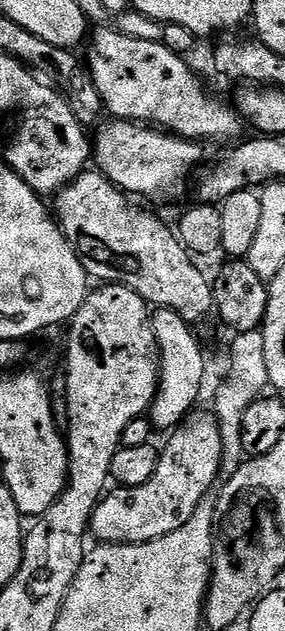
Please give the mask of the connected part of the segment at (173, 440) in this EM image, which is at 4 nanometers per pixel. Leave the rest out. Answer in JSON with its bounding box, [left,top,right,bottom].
[91,410,223,544]

